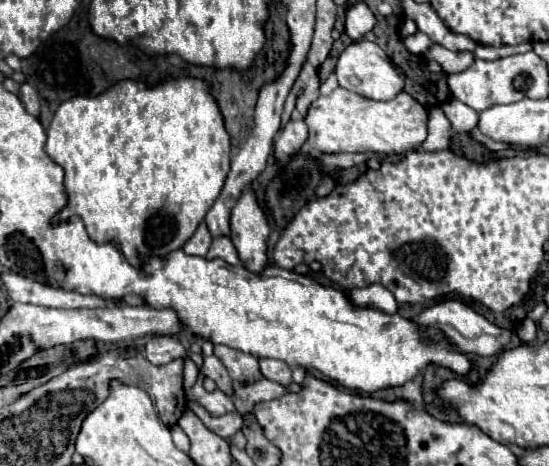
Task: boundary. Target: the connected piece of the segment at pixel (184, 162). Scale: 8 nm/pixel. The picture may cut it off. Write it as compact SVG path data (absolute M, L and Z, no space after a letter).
M179 78L155 88L143 82L119 82L101 96L75 96L63 102L47 130L45 152L63 168L69 196L67 206L57 212L53 224L77 214L95 244L115 244L125 260L139 268L145 258L165 258L193 236L223 188L231 142L219 106L209 94L209 84L197 78Z

